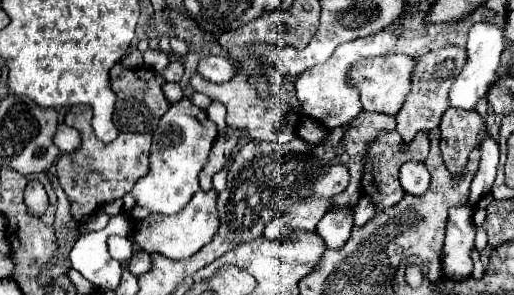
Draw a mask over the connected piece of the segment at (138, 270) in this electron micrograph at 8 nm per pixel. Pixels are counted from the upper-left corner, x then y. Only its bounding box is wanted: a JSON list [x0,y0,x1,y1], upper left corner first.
[129,251,151,275]

